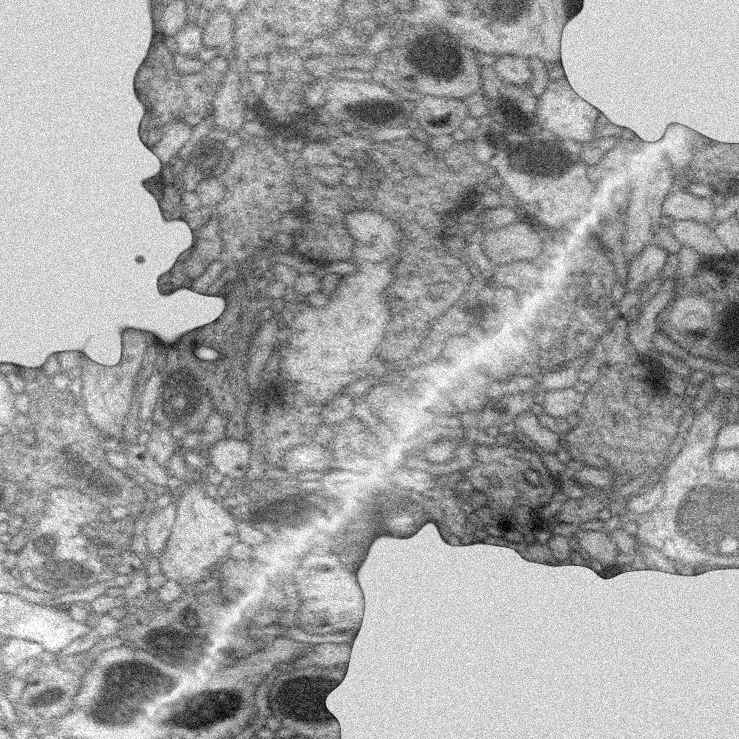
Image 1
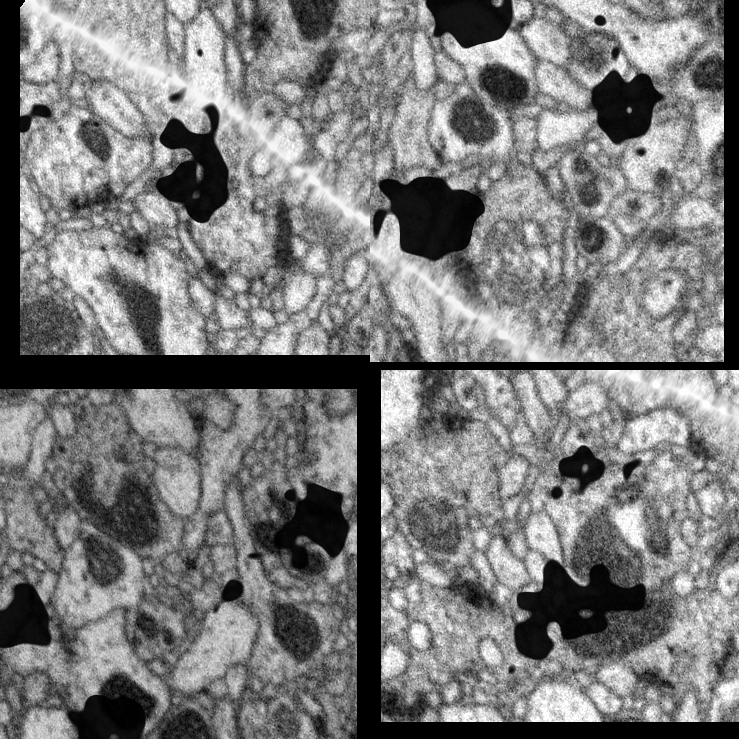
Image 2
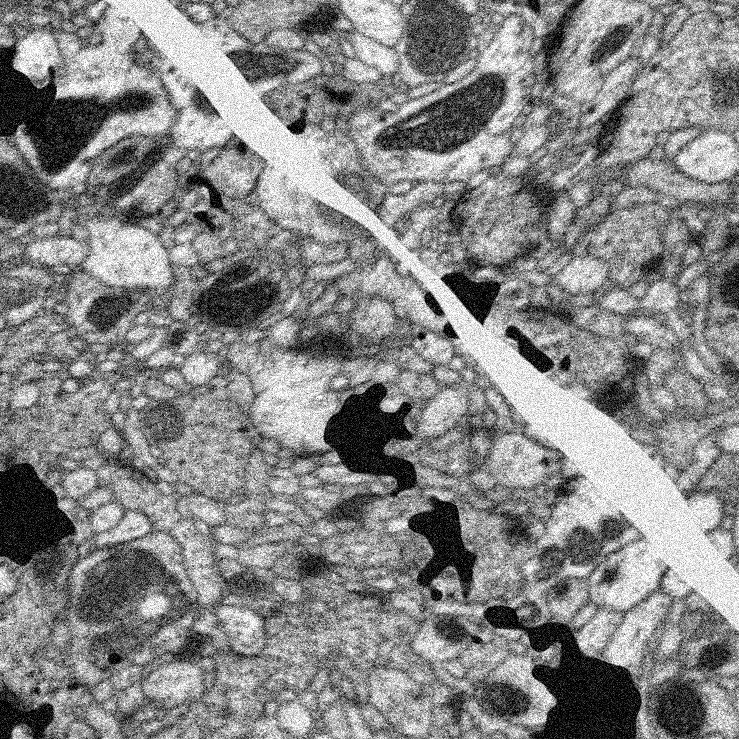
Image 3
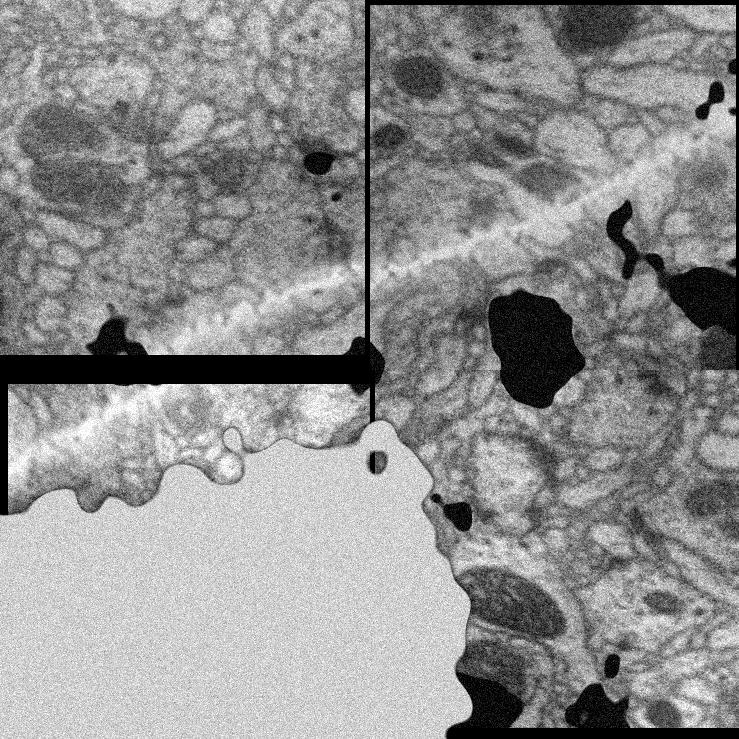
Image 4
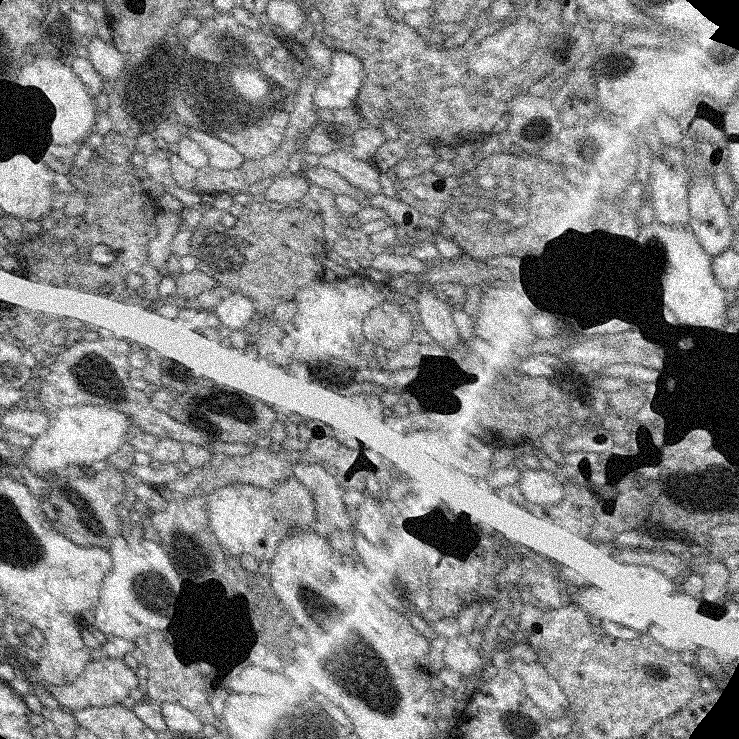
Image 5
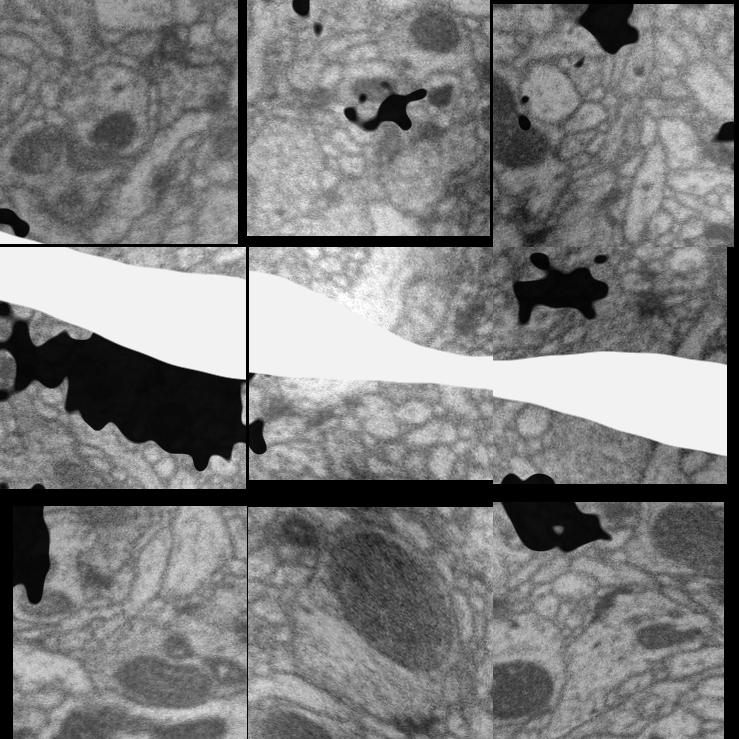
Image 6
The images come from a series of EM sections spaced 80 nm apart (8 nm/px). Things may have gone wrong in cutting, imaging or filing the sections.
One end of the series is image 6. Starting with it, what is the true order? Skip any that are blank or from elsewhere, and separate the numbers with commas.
6, 1, 4, 3, 5, 2

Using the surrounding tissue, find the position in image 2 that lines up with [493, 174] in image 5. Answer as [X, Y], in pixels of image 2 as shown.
[544, 271]

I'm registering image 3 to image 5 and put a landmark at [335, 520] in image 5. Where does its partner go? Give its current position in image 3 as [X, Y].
[391, 209]

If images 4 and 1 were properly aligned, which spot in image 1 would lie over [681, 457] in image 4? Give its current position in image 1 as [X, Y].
[685, 469]

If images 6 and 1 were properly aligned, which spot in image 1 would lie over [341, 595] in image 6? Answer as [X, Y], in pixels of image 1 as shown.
[336, 555]

